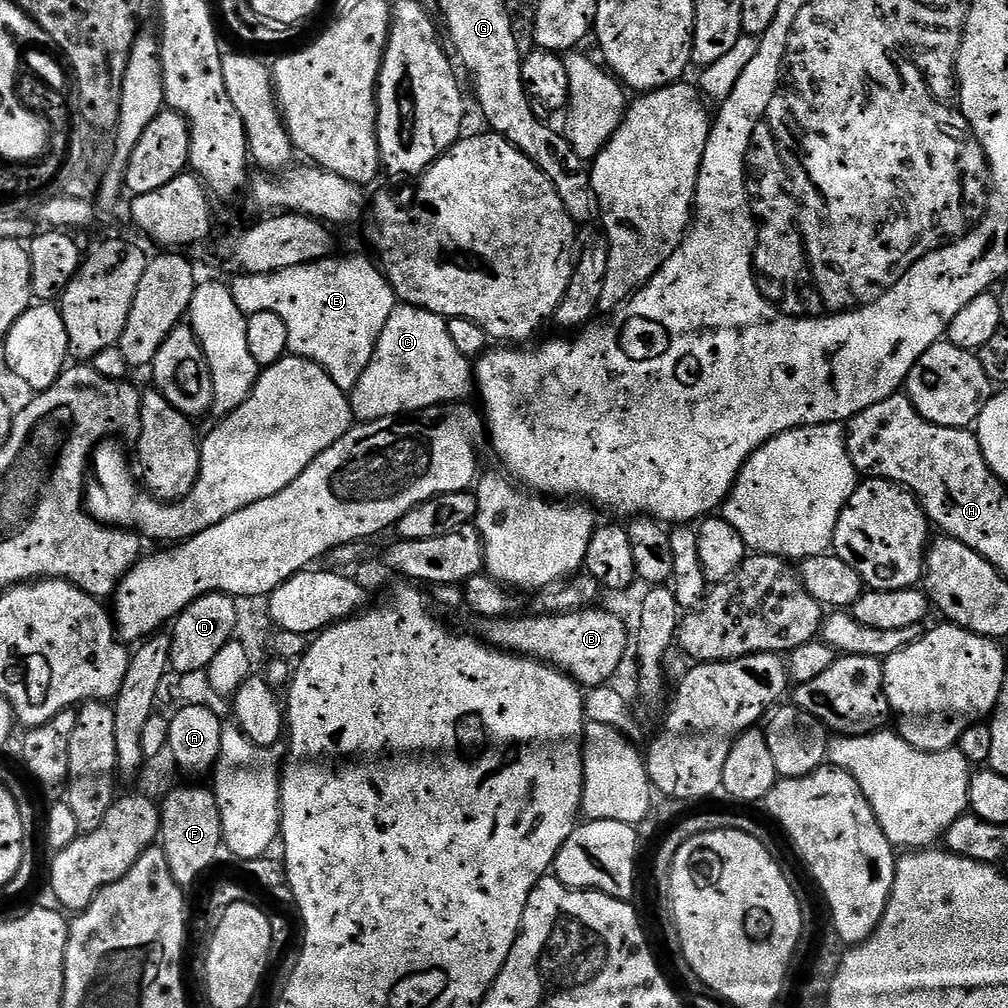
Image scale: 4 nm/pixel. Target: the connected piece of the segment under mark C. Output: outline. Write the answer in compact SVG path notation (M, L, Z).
M401 303L390 314L378 338L378 346L370 358L370 366L366 366L362 378L358 378L358 382L350 389L350 399L353 415L359 421L368 423L384 417L400 416L426 408L464 402L469 399L468 395L471 392L473 395L474 364L454 344L454 338L450 336L448 329L448 320L425 308Z

